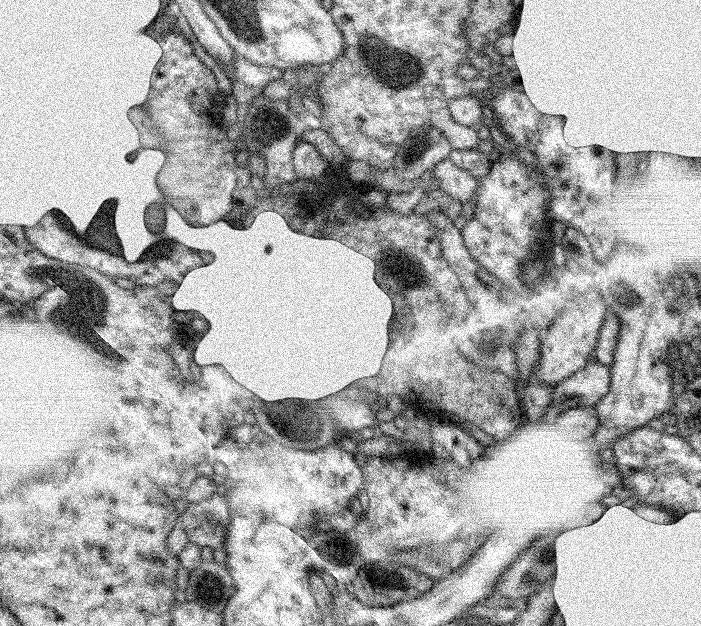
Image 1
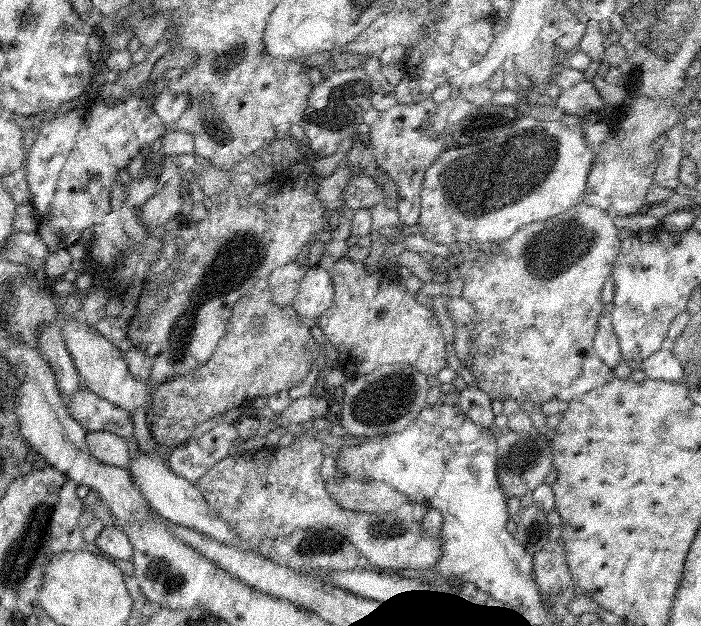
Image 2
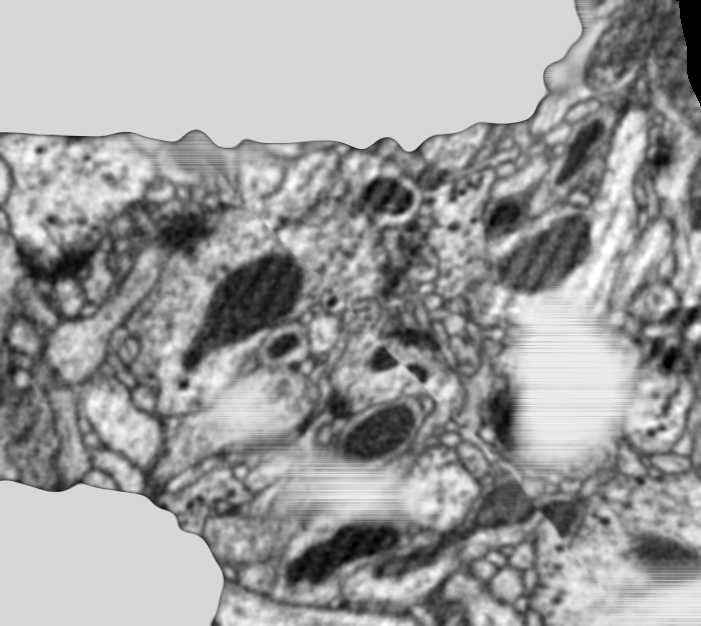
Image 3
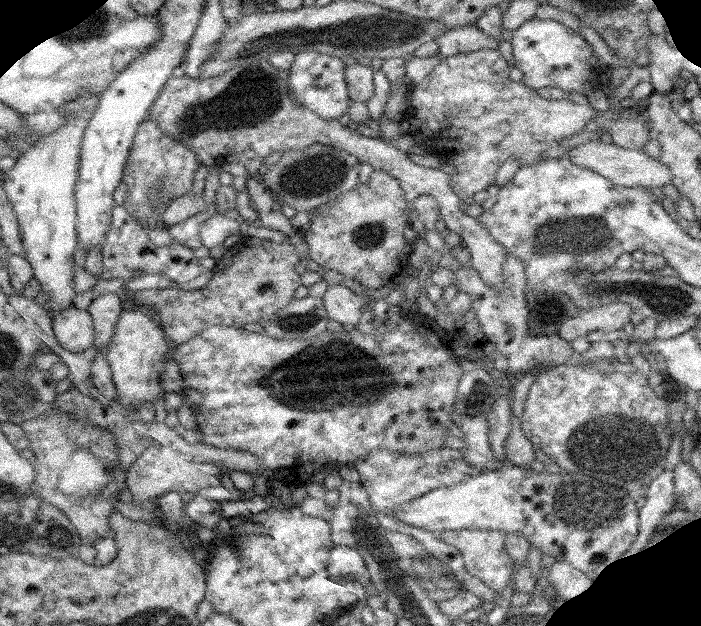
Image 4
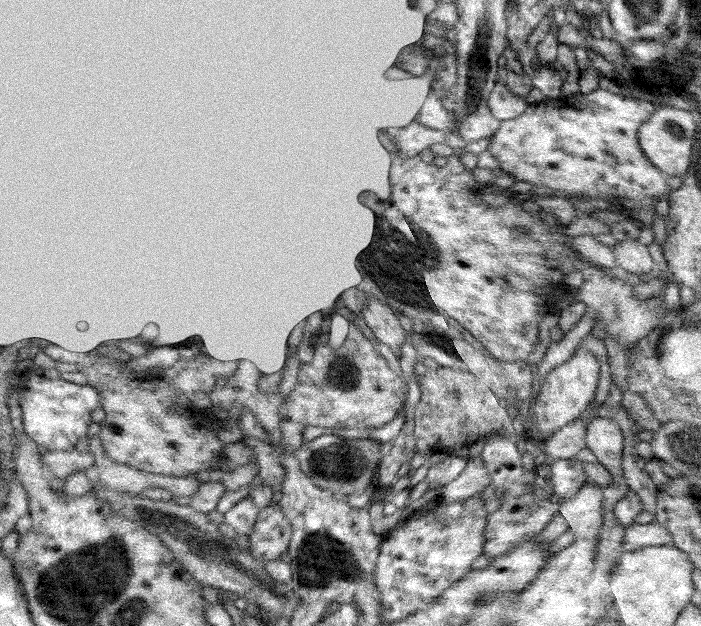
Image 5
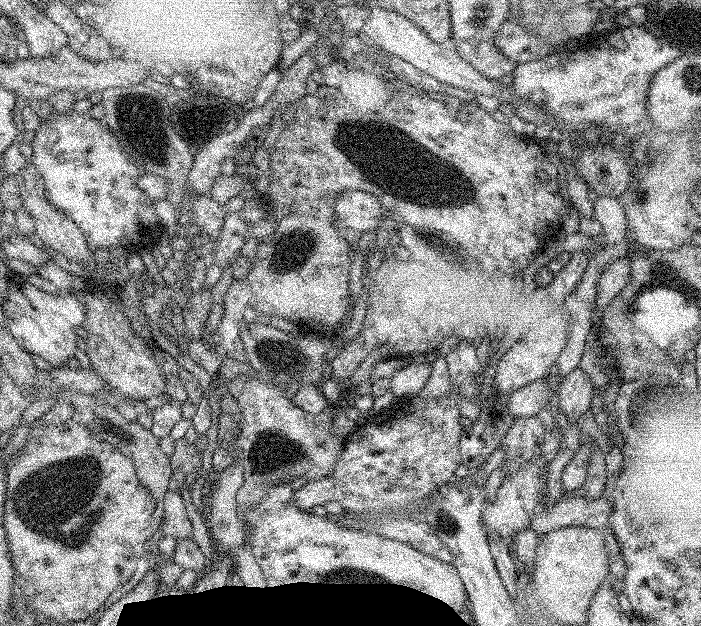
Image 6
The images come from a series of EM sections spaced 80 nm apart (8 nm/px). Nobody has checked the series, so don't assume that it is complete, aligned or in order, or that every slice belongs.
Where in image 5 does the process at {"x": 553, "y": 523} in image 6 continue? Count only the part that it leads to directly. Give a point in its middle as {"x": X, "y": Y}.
{"x": 639, "y": 535}

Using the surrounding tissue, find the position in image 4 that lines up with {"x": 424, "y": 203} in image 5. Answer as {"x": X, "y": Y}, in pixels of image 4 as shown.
{"x": 317, "y": 437}

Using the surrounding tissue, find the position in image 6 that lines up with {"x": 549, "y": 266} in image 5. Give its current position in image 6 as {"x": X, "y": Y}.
{"x": 551, "y": 214}

